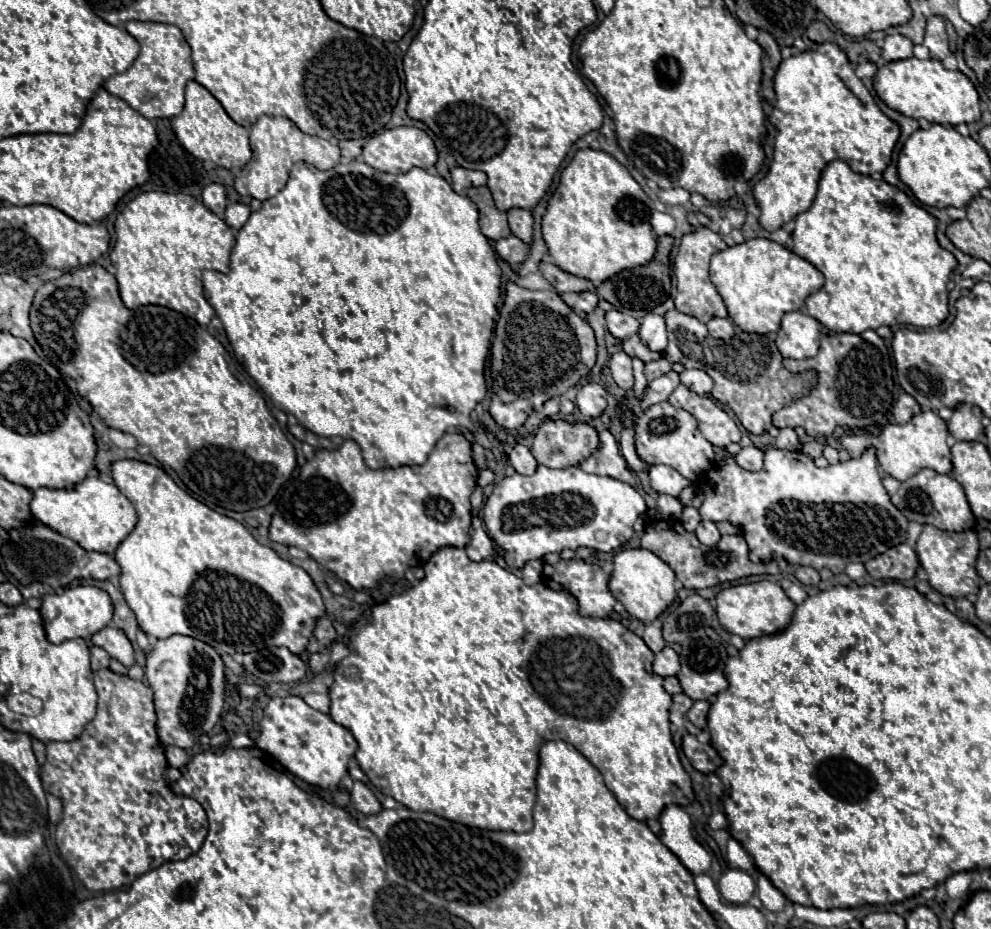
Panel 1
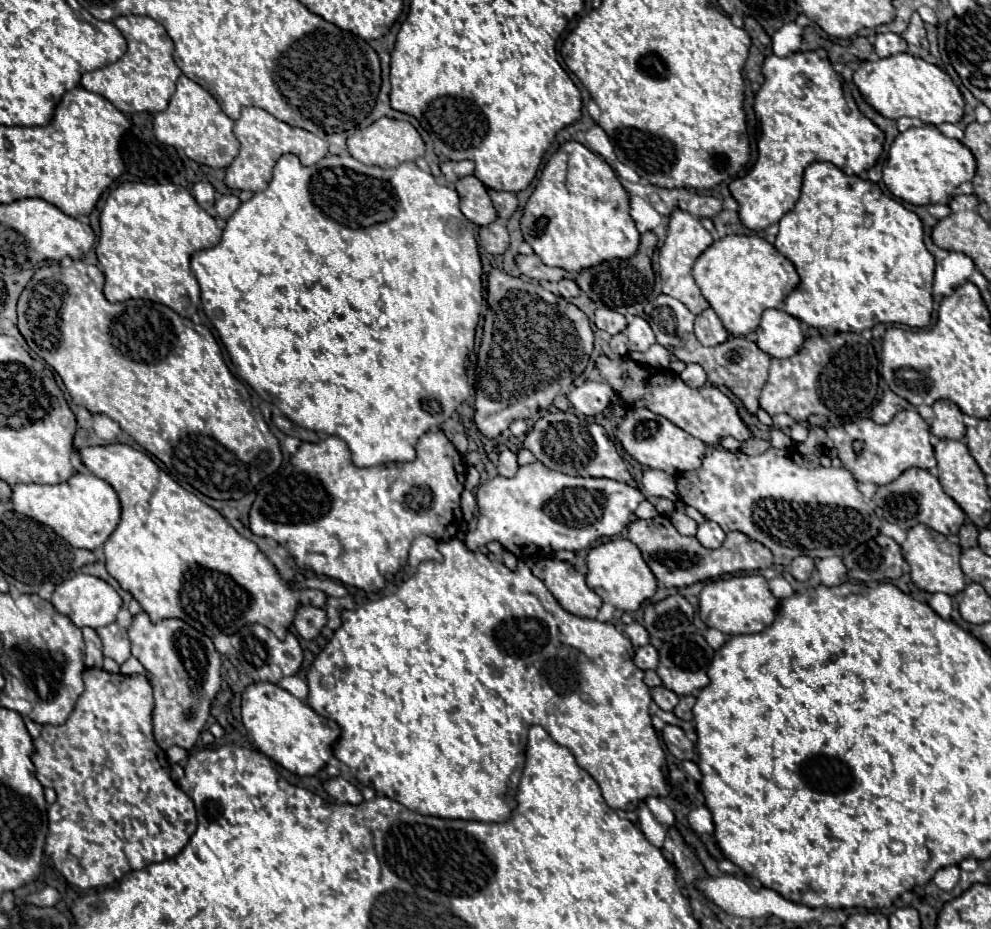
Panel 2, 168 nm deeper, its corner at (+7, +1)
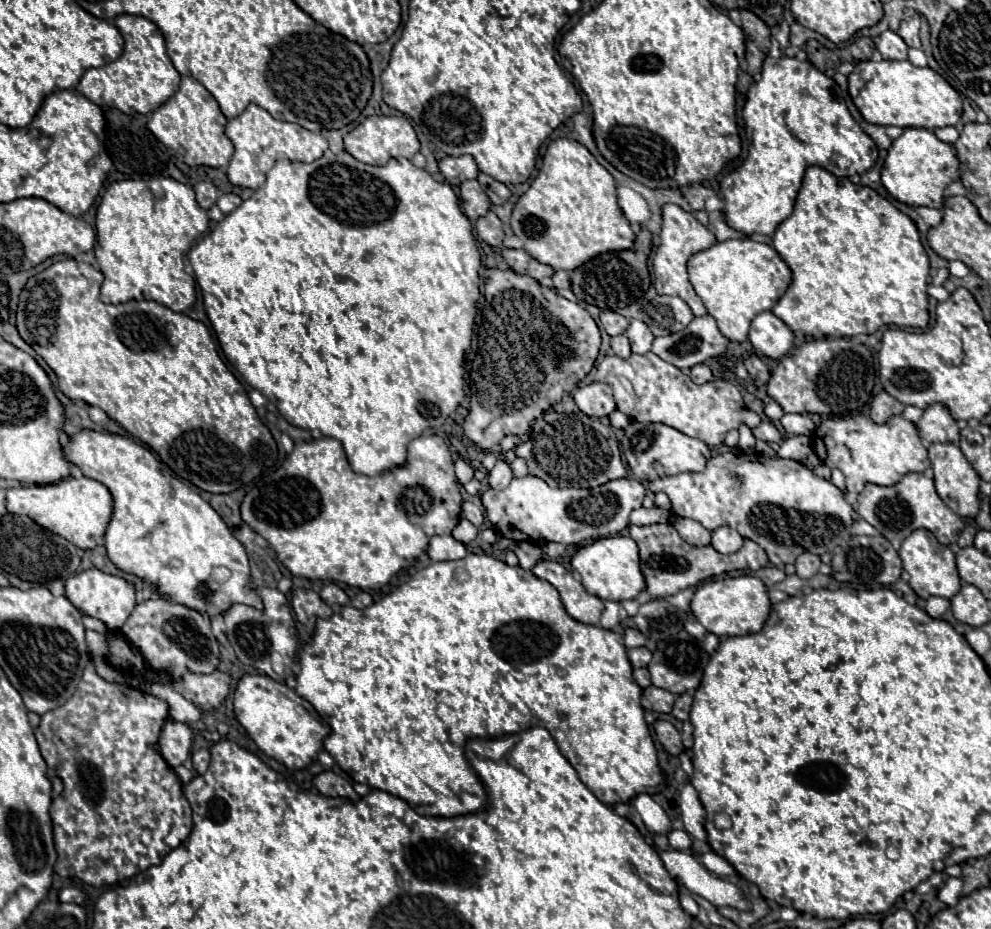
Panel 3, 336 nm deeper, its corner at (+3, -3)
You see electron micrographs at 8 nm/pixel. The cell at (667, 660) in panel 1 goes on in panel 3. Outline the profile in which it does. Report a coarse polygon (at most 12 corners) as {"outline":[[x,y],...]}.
{"outline":[[631,648],[627,656],[633,668],[643,668],[651,662],[647,648]]}

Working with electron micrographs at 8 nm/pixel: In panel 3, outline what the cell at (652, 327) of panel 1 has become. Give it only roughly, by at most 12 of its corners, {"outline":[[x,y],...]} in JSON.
{"outline":[[631,320],[625,336],[633,354],[651,350],[653,334],[641,320]]}

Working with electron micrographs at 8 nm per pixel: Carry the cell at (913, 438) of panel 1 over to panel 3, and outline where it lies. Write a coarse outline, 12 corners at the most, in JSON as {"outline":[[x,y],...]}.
{"outline":[[828,418],[815,432],[847,490],[893,486],[931,466],[915,424]]}

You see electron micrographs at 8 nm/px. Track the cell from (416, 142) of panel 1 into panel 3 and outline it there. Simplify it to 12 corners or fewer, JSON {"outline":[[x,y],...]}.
{"outline":[[367,116],[343,136],[365,164],[411,160],[417,134],[403,116]]}

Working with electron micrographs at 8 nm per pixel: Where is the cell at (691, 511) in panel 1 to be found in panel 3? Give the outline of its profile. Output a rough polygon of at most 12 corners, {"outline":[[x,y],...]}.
{"outline":[[677,516],[673,526],[691,546],[709,546],[711,532],[691,518]]}

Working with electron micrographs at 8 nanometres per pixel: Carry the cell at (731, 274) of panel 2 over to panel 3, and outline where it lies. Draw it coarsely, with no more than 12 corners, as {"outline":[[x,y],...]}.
{"outline":[[715,242],[687,270],[731,342],[791,284],[777,250]]}

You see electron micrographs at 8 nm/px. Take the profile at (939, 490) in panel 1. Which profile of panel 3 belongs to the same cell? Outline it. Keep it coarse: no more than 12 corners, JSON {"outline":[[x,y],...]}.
{"outline":[[911,472],[895,486],[867,484],[857,516],[889,540],[929,530],[957,544],[965,522]]}

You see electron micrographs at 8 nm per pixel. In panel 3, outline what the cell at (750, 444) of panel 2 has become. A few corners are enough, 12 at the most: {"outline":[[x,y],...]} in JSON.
{"outline":[[791,436],[781,442],[779,458],[805,464],[809,436]]}

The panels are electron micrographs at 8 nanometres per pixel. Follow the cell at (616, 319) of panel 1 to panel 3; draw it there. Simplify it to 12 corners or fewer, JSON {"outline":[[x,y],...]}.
{"outline":[[611,310],[601,312],[601,324],[609,336],[627,330],[629,320]]}

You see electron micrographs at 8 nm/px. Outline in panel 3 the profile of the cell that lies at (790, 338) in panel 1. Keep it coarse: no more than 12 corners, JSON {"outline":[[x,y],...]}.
{"outline":[[773,312],[751,322],[757,356],[779,360],[793,346],[793,332]]}

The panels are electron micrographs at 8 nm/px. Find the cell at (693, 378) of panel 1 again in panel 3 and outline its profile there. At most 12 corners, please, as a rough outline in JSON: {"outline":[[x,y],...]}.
{"outline":[[707,364],[693,366],[689,376],[697,384],[713,380]]}

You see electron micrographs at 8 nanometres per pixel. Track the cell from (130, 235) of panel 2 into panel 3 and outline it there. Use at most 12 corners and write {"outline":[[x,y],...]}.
{"outline":[[173,178],[111,182],[101,300],[195,302],[183,252],[209,218]]}

